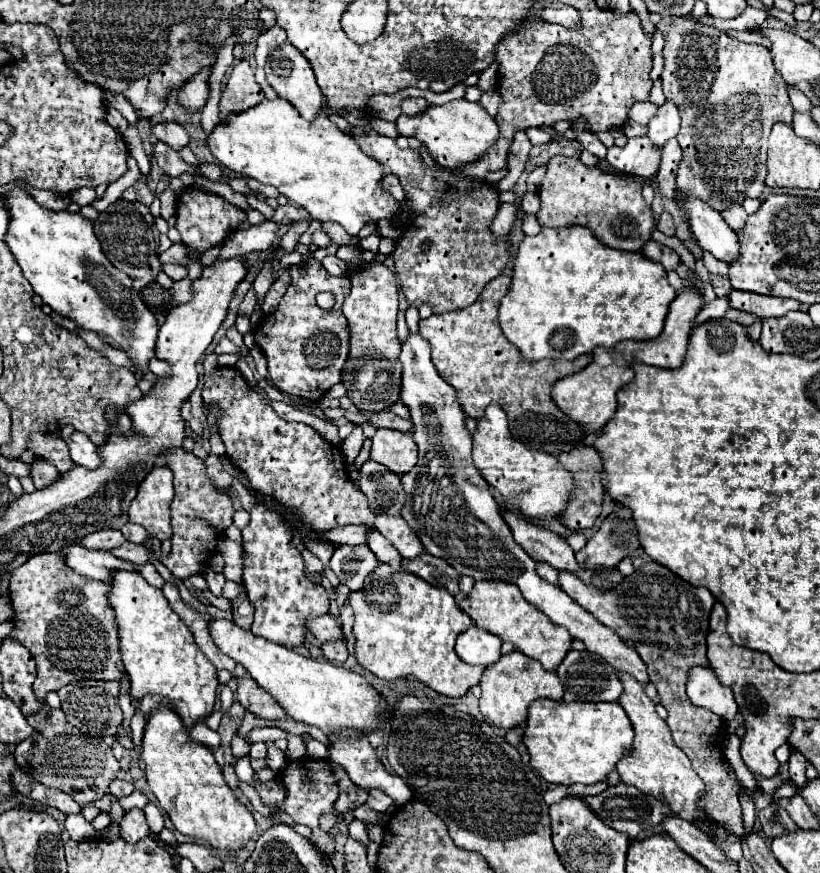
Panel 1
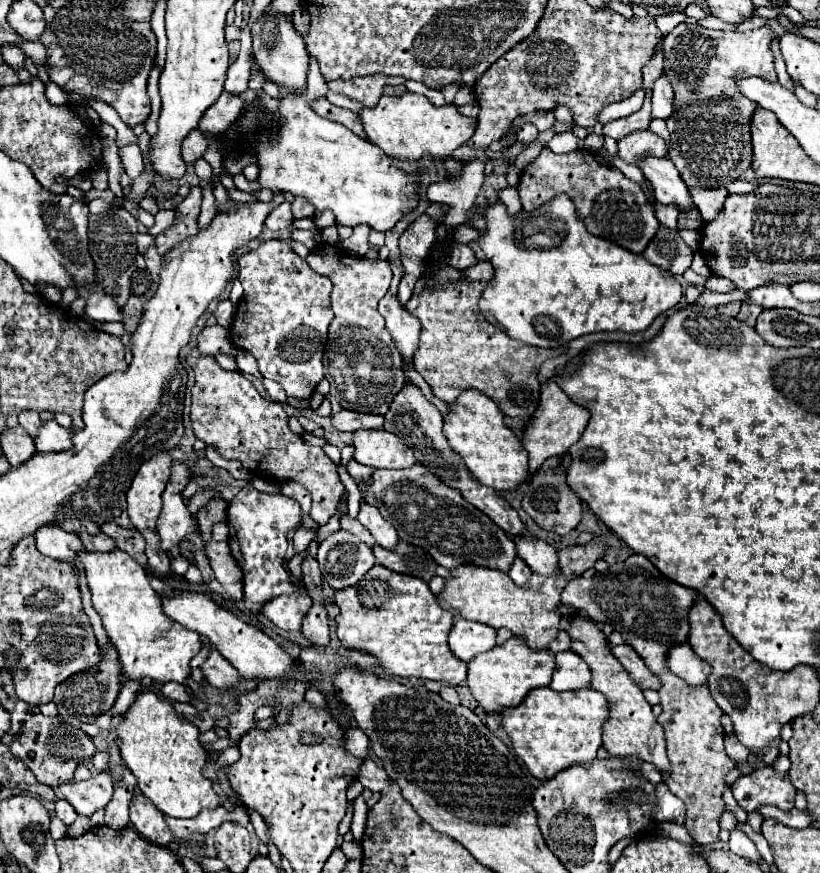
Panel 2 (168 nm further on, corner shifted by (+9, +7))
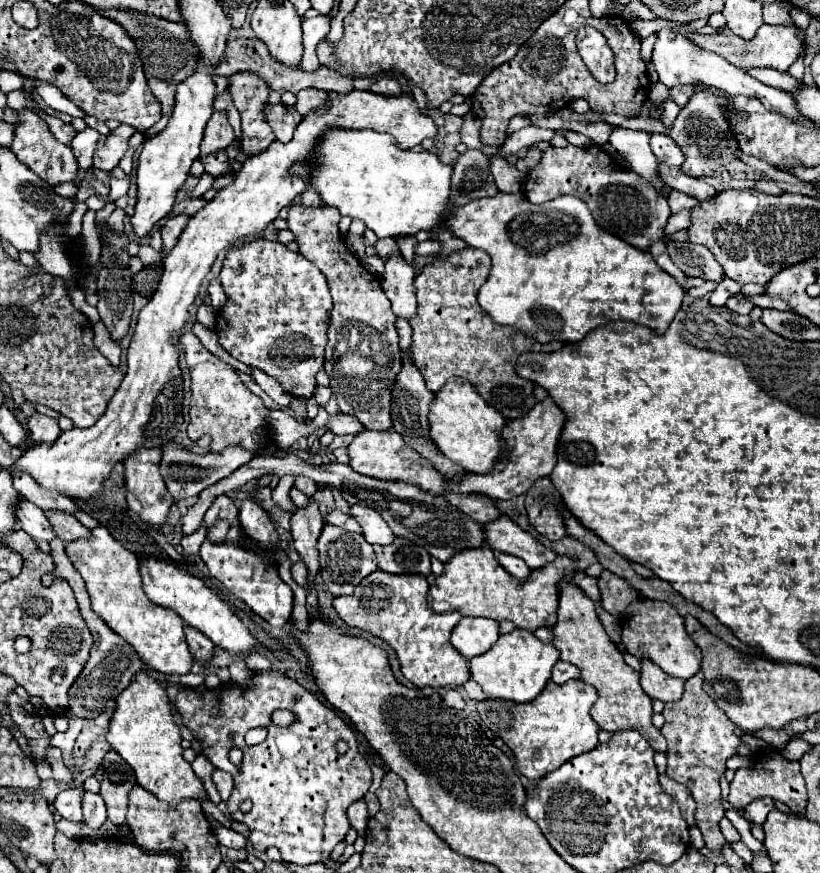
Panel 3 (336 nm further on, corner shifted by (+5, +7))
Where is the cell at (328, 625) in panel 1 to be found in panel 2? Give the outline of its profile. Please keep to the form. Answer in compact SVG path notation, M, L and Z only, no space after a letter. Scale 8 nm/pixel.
M280 595L264 605L264 615L284 631L300 631L302 617L306 617L310 605L308 595Z

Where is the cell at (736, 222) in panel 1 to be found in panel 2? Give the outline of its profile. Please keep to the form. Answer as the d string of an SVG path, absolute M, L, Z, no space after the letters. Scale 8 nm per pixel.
M692 187L690 195L692 195L694 205L698 205L698 209L702 213L702 219L704 221L714 221L714 217L718 217L718 213L722 211L722 205L728 197L728 191L724 187L720 187L720 189Z

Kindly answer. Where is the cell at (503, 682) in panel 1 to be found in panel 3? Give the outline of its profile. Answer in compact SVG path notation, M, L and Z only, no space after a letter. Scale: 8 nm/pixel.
M514 629L508 635L500 635L500 639L486 653L472 657L470 661L470 677L482 687L482 691L490 697L510 699L516 703L528 703L546 687L552 675L552 667L558 661L560 653L554 645L542 643L534 633L526 629Z

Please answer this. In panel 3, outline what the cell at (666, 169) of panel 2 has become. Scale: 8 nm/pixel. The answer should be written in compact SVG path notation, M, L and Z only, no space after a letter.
M614 127L610 133L610 143L618 151L618 155L624 157L640 177L648 181L656 181L660 177L658 159L654 157L648 139L650 139L650 133L630 131L622 127Z

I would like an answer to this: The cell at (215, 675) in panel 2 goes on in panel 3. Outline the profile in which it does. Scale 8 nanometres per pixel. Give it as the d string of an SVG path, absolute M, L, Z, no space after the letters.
M186 625L186 643L190 645L190 653L194 659L200 659L204 665L208 665L208 661L212 659L212 651L214 651L214 643L204 635L198 633L198 629Z

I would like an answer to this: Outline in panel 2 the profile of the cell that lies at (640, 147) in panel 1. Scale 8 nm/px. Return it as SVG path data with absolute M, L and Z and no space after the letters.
M634 131L618 139L618 159L640 165L646 157L666 157L666 143L652 131Z

